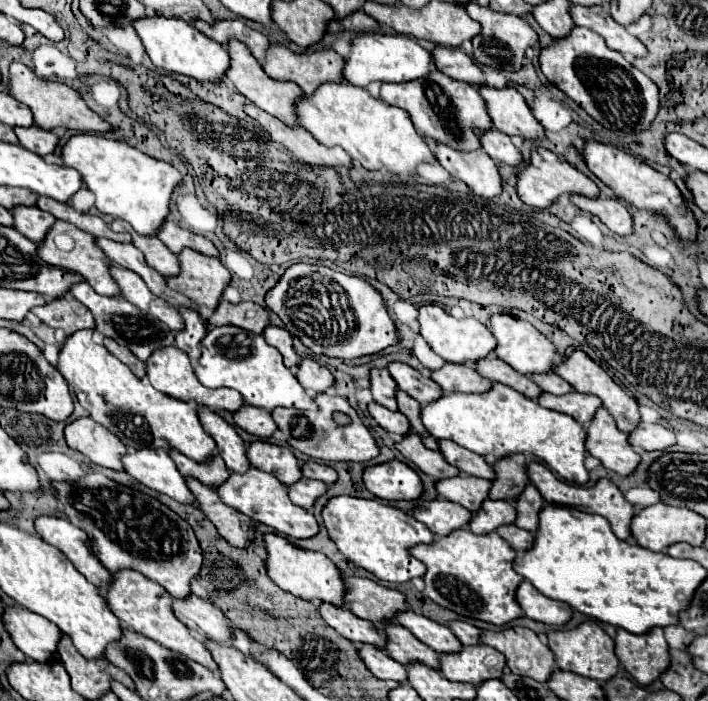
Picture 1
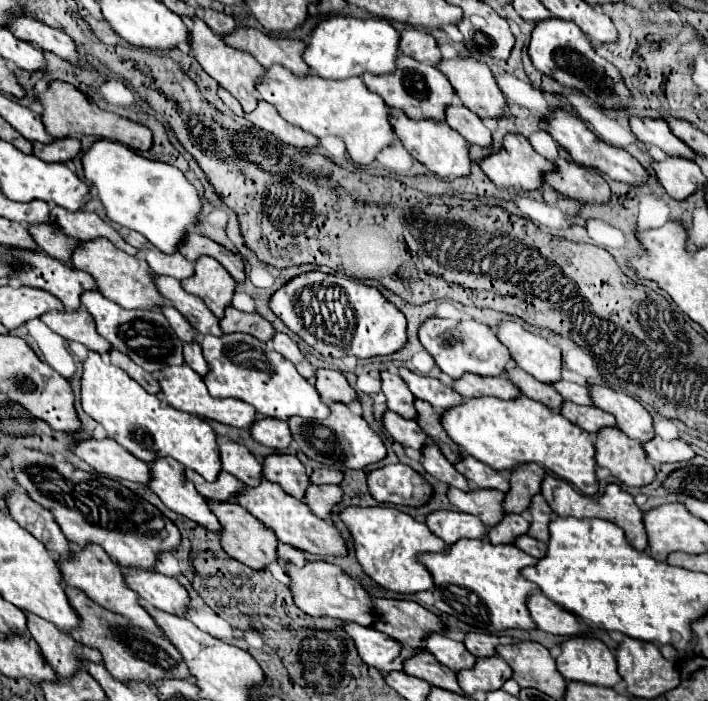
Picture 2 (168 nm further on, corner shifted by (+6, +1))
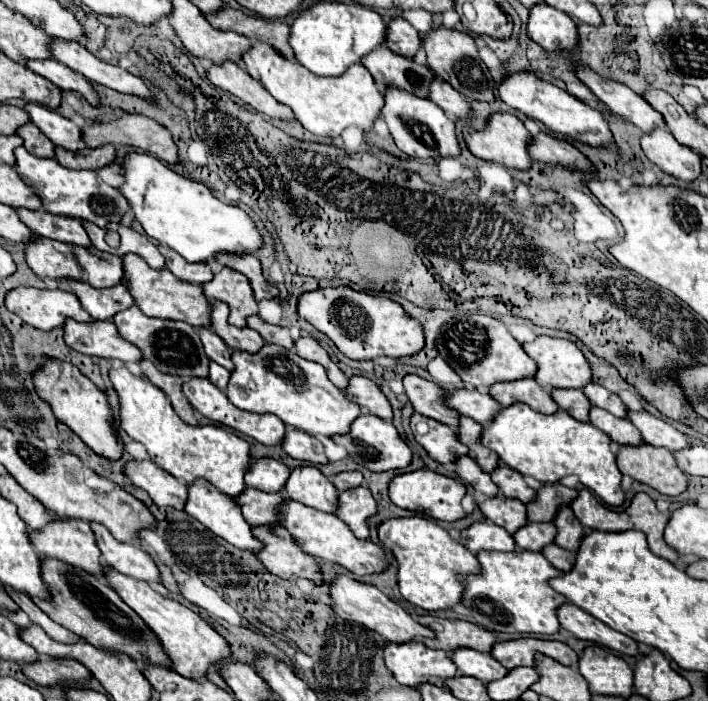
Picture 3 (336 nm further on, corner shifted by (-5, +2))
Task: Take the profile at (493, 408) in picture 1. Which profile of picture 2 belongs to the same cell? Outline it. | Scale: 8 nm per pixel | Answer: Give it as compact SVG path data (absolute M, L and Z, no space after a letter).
M516 396L512 400L466 398L462 404L444 410L440 414L440 424L464 454L494 470L512 470L522 462L536 462L586 496L598 492L592 436L536 400L526 396Z

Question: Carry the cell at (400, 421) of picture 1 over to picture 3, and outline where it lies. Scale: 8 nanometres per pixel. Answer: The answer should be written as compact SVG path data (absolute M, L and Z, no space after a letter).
M415 413L411 417L411 429L417 443L425 447L429 457L443 465L455 463L461 455L469 455L467 445L459 443L459 435L455 435L455 429L449 425Z

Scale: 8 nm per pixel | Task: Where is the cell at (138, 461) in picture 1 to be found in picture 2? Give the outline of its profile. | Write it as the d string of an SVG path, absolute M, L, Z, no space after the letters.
M154 460L150 464L150 482L148 488L160 496L160 500L174 510L208 530L220 532L220 524L216 516L210 512L204 496L196 492L194 484L186 480L184 466L176 460Z

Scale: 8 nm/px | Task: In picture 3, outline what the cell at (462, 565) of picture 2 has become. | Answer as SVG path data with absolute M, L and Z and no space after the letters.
M481 551L479 563L483 571L479 575L469 575L465 581L463 605L471 611L477 625L497 631L497 633L525 633L525 635L553 635L561 629L557 619L557 609L567 603L567 599L555 593L549 579L559 577L561 571L551 567L551 563L535 551Z

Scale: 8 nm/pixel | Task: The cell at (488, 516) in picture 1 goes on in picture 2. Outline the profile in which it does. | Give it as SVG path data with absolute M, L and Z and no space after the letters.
M502 514L502 520L496 526L490 526L486 540L492 544L508 544L514 542L516 536L522 536L528 532L528 524L530 520L526 520L526 516L522 514Z

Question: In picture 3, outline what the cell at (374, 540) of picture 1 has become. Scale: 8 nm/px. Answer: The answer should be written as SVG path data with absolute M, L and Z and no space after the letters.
M403 517L389 519L377 527L381 543L399 561L399 589L401 595L413 605L425 611L445 611L461 603L465 585L463 575L477 575L479 561L459 541L451 539L449 533L439 527L433 519L425 517Z

